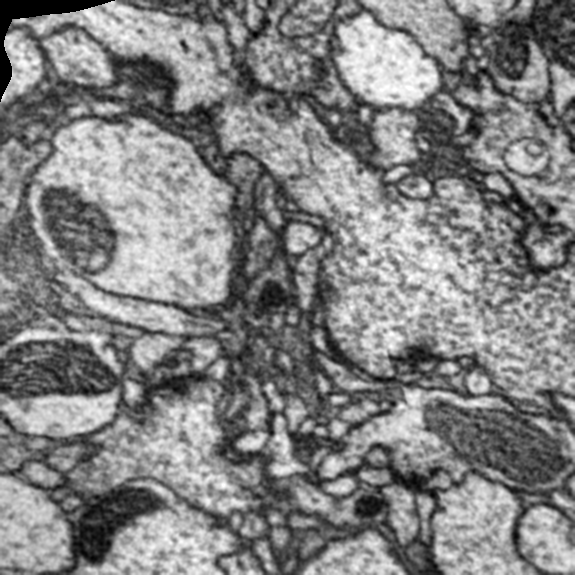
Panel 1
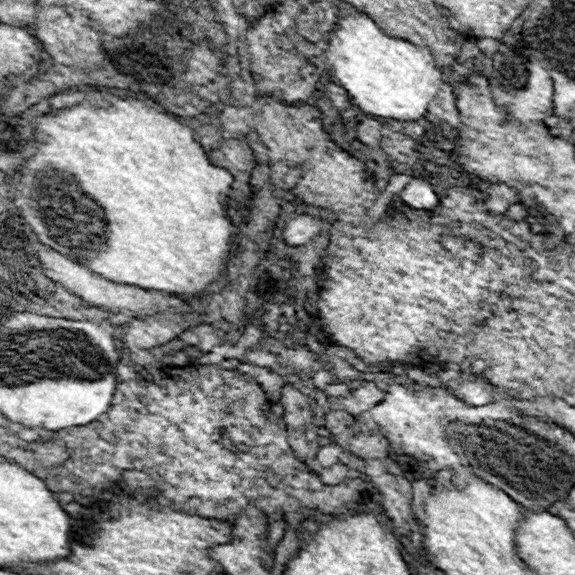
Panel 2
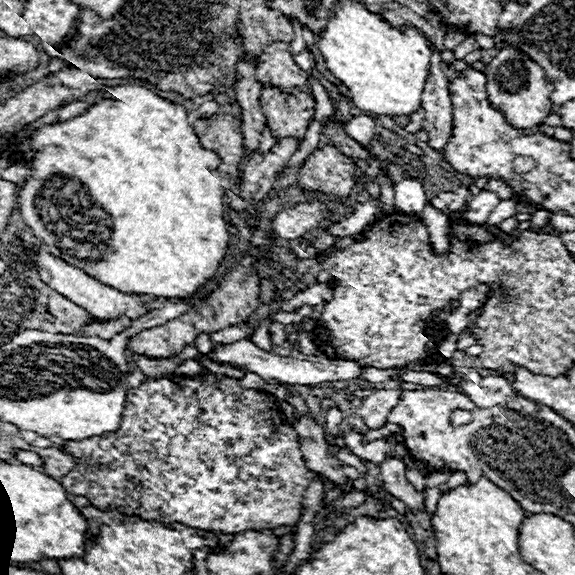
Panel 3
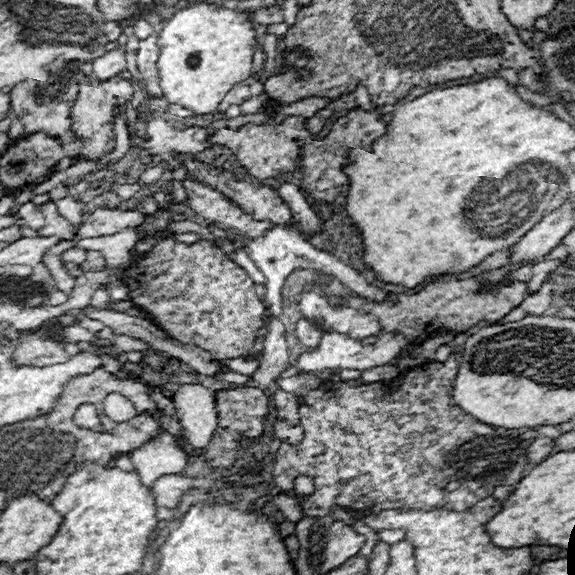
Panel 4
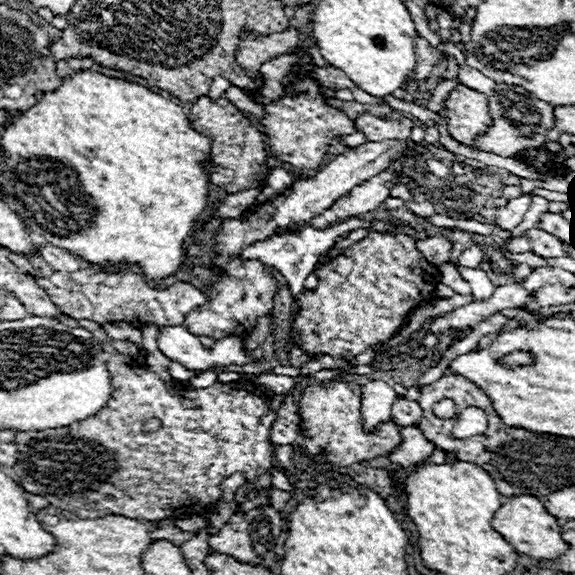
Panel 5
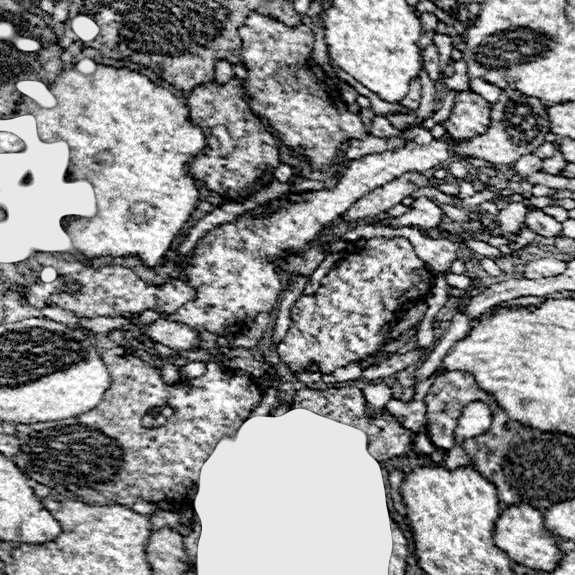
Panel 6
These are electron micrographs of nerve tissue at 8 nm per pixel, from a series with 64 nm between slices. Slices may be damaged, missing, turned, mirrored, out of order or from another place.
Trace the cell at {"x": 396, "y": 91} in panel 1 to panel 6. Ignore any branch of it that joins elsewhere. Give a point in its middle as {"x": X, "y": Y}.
{"x": 374, "y": 37}

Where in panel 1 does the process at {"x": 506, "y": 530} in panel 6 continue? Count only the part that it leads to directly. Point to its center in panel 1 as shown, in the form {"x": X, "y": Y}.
{"x": 556, "y": 546}

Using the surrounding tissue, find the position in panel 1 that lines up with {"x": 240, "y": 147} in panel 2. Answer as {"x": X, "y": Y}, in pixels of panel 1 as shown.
{"x": 244, "y": 157}

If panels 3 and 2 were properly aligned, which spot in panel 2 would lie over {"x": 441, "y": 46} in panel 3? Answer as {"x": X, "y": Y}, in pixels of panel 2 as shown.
{"x": 443, "y": 51}

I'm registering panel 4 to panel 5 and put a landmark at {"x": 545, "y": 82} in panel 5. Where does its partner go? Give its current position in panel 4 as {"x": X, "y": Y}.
{"x": 41, "y": 63}

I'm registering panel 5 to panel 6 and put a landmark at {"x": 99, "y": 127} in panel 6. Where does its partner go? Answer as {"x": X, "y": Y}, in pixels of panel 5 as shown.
{"x": 101, "y": 127}

